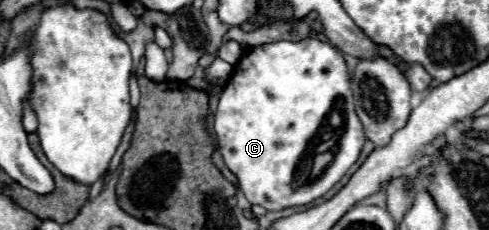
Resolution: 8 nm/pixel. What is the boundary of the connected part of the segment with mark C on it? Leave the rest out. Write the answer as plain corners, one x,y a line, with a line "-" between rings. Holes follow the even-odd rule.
305,38
301,42
275,42
251,48
237,64
225,84
215,112
215,134
219,152
227,168
237,176
239,190
249,204
259,204
267,210
283,210
289,206
305,206
329,192
345,172
357,162
365,144
363,124
353,108
351,80
343,54
329,42
-
331,152
333,160
319,172
313,172
313,162
319,154

